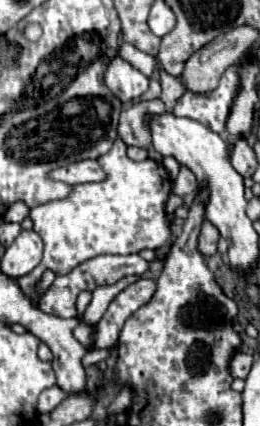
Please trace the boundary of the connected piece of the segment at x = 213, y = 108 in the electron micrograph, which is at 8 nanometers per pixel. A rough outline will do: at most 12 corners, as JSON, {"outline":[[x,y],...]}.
{"outline":[[237,68],[225,70],[207,94],[185,90],[173,114],[223,134]]}

